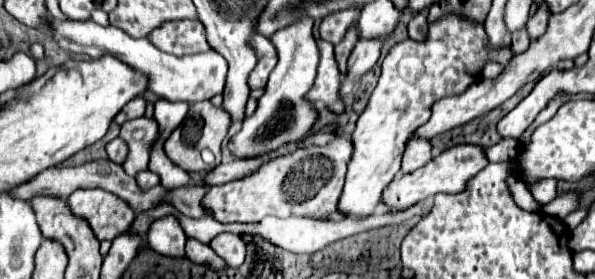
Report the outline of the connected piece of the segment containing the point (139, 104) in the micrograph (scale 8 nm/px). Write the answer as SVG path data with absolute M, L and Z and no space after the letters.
M137 95L137 97L133 97L133 99L121 109L121 113L115 115L115 121L117 121L119 125L123 125L125 121L135 119L135 117L141 117L143 113L145 113L145 99Z

